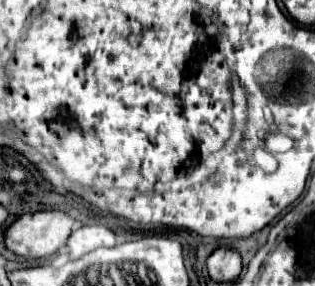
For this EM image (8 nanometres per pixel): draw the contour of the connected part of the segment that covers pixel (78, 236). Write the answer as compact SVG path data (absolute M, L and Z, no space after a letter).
M83 225L77 231L73 231L71 239L67 241L73 259L79 259L99 247L115 247L115 245L119 245L119 235L105 225Z

